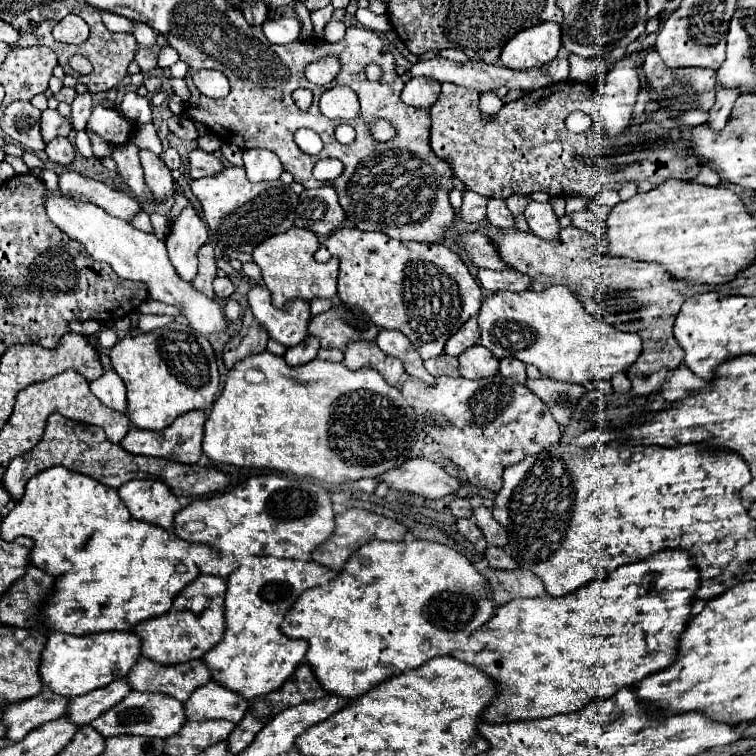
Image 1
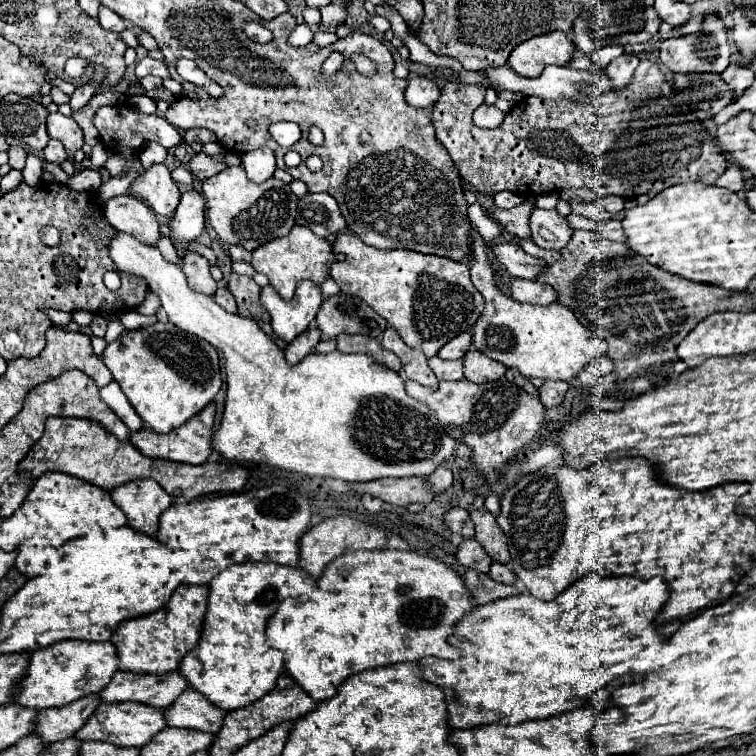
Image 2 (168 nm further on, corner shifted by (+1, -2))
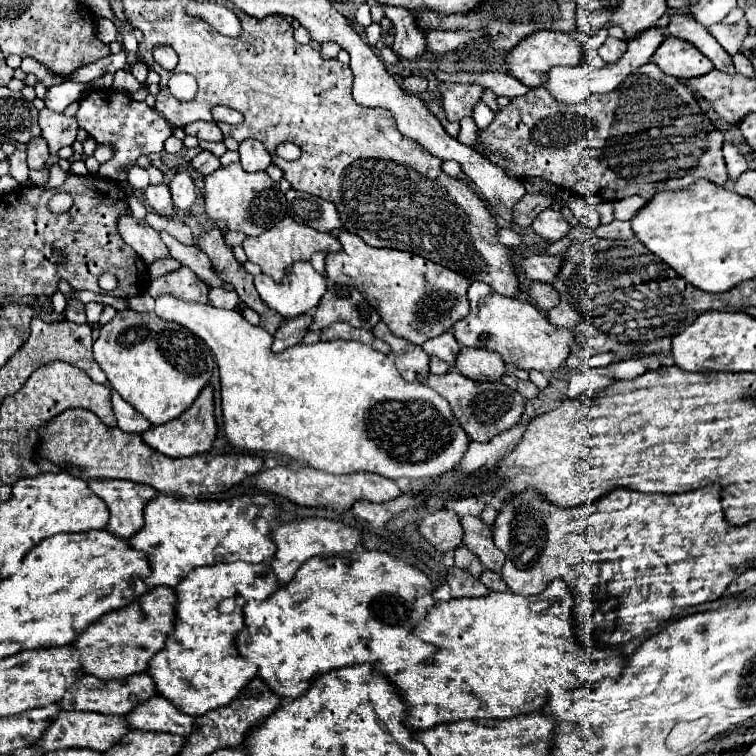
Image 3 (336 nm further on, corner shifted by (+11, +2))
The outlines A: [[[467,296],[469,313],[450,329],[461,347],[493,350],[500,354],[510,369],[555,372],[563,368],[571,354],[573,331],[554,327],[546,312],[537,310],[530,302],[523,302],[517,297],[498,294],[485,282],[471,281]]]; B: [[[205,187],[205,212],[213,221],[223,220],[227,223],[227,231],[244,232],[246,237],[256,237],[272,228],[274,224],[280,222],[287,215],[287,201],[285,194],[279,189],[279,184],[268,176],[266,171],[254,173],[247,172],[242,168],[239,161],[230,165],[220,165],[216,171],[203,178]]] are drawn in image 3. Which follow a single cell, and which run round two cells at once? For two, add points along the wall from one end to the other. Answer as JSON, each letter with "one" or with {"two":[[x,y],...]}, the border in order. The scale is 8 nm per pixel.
{"A":"one","B":"one"}

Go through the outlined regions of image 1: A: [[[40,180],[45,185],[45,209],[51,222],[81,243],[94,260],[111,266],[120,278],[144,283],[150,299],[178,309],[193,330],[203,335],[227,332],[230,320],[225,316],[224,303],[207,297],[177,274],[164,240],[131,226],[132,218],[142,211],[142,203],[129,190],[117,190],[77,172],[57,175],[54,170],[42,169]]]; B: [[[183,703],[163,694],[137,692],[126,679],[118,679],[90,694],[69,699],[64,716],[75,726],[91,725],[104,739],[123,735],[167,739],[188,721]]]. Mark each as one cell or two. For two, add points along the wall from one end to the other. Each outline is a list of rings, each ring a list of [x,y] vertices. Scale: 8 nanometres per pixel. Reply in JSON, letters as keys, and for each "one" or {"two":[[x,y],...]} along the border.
{"A":{"two":[[58,175],[58,189],[63,194],[90,201],[102,207],[111,216],[129,223]]},"B":{"two":[[132,691],[129,691],[118,702],[101,713],[91,724]]}}

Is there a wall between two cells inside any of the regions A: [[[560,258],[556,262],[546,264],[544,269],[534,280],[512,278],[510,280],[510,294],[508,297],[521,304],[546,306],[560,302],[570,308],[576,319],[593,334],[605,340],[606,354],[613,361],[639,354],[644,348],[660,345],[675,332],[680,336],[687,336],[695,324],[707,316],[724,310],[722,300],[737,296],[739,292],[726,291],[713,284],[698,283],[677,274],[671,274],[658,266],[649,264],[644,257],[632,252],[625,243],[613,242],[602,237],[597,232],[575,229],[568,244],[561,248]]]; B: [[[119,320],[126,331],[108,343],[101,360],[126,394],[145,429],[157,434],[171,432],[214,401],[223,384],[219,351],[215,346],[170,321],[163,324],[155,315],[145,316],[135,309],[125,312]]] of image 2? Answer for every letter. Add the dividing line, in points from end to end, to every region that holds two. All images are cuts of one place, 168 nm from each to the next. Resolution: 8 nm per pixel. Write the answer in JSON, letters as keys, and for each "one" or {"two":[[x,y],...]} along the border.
{"A":{"two":[[534,279],[551,285],[556,292],[557,301]]},"B":{"two":[[158,322],[155,321],[149,325],[126,331]]}}

